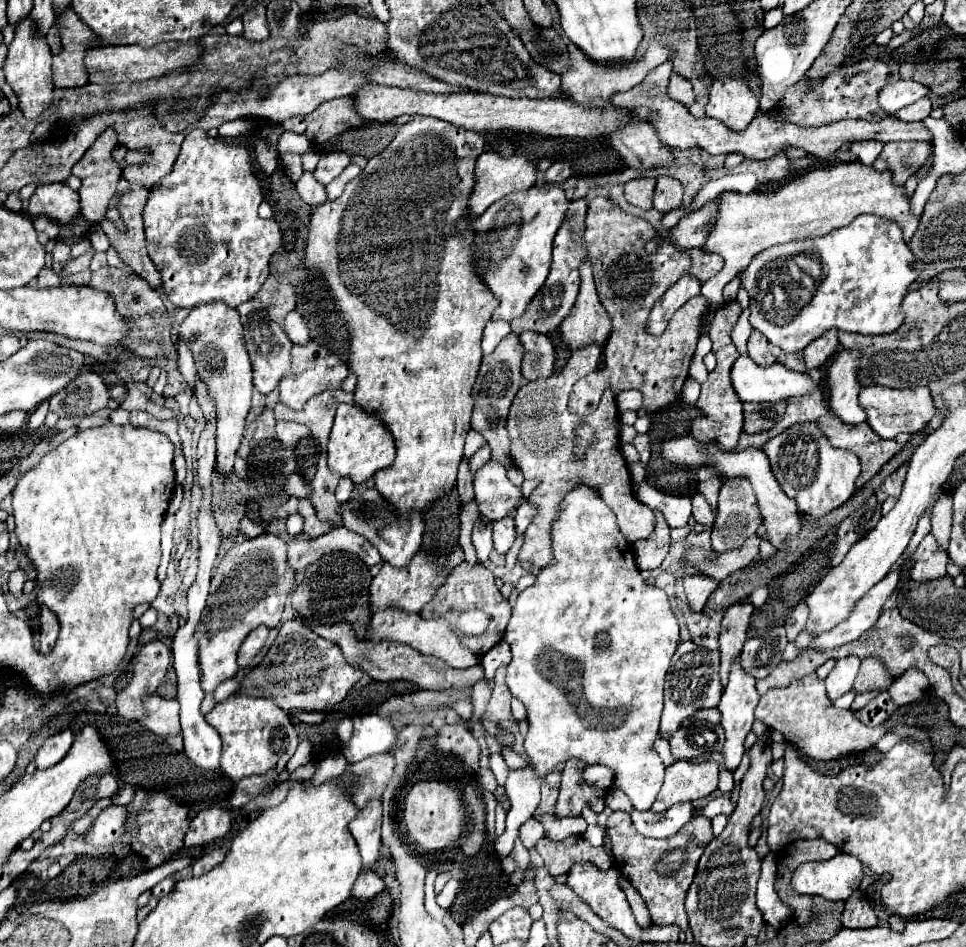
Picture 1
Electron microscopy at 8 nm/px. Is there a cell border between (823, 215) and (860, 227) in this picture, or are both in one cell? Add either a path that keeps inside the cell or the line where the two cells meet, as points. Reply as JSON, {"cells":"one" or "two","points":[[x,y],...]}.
{"cells":"two","points":[[793,241],[812,240],[823,237],[833,230],[847,227],[858,215],[863,215],[864,213],[893,219],[900,225]]}

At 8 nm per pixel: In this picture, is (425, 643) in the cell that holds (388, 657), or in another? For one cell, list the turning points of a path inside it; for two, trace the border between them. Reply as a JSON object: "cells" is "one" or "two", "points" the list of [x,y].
{"cells":"two","points":[[368,646],[378,647],[384,643],[403,644],[403,646],[419,652],[421,656],[442,658],[448,662],[448,665],[457,668]]}

